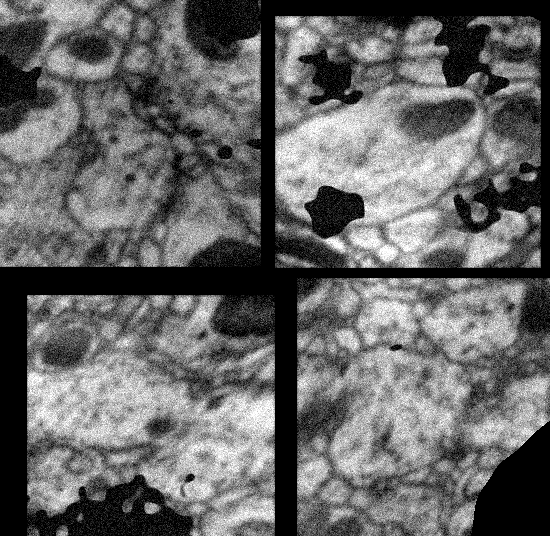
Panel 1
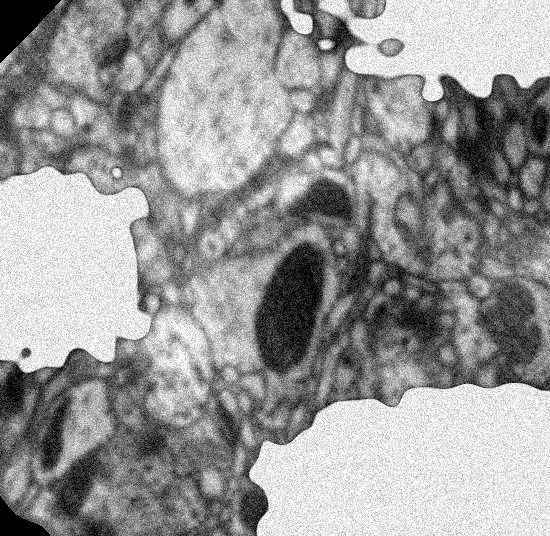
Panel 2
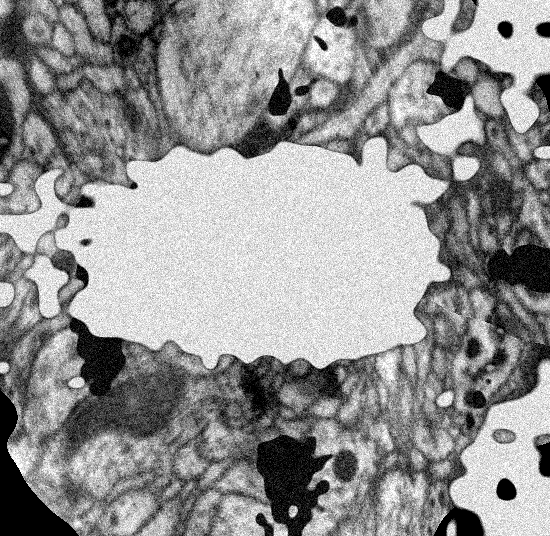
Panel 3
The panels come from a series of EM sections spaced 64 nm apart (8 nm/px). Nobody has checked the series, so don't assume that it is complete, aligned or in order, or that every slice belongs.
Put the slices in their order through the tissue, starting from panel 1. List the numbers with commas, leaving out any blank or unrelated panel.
1, 2, 3

